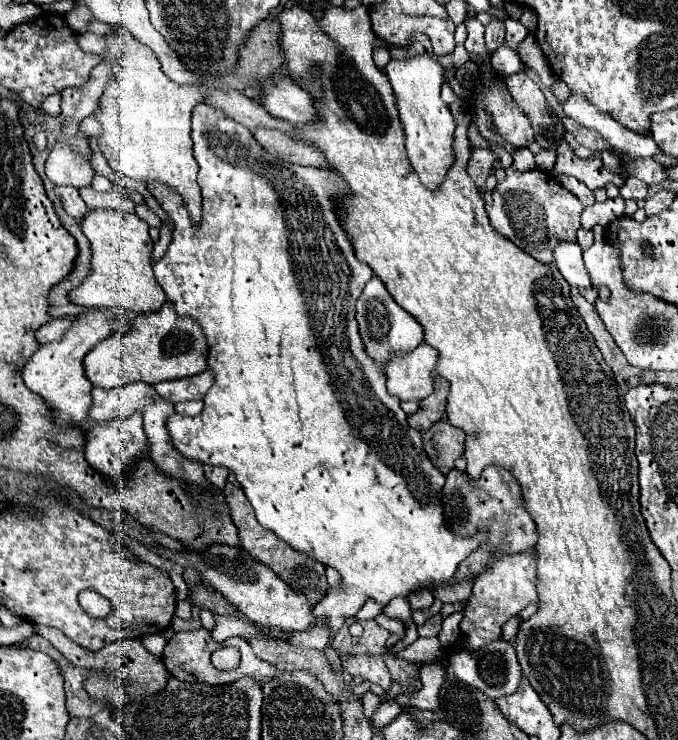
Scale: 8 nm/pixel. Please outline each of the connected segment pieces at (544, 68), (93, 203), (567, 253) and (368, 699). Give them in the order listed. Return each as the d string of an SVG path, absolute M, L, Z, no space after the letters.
M526 38L524 44L520 46L520 56L524 58L524 64L528 68L532 68L536 74L540 74L540 80L546 88L552 88L552 84L556 82L554 74L552 74L552 68L548 66L546 58L542 56L542 50L538 48L536 40L534 38Z
M92 186L80 190L82 200L86 202L88 208L112 208L112 210L122 210L122 212L134 212L134 202L128 196L122 196L118 192L96 192Z
M562 242L554 248L554 260L560 274L574 288L592 288L590 274L584 268L582 248L574 242Z
M366 692L364 696L362 696L362 706L364 706L364 714L370 718L372 716L372 712L378 708L378 704L380 704L382 700L376 696L376 694L372 694L372 692Z

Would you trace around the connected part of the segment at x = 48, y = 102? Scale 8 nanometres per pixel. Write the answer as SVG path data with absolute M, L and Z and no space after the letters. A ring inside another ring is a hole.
M52 94L52 96L48 96L48 98L44 100L44 104L42 104L42 110L54 116L56 112L60 112L60 100L62 100L60 94Z

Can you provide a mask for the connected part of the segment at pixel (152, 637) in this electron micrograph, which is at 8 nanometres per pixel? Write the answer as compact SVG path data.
M148 634L148 636L142 636L142 644L144 648L154 654L154 656L162 656L164 652L164 646L166 646L166 638L162 634Z

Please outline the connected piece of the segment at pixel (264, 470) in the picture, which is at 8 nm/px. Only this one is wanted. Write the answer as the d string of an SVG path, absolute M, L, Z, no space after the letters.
M196 104L192 110L192 140L194 140L194 158L200 164L198 172L198 184L202 188L202 226L194 230L186 208L182 206L180 196L176 196L170 188L158 182L150 182L150 192L156 196L156 200L162 204L166 214L174 220L174 234L172 242L168 246L168 252L162 256L160 262L154 264L154 276L158 284L164 288L166 298L174 304L174 310L180 316L194 318L200 328L204 330L206 342L208 342L208 366L214 372L214 384L204 396L204 410L198 416L182 416L172 414L166 422L168 434L172 438L174 448L180 452L180 456L194 460L198 464L210 464L210 466L224 466L230 472L234 472L236 480L240 482L246 498L250 500L258 522L272 530L278 538L282 538L286 544L296 548L298 552L306 552L310 558L318 560L324 566L332 566L342 576L342 584L337 595L331 595L331 588L314 607L314 624L306 632L286 632L280 638L264 636L268 640L286 642L294 648L302 650L324 650L334 640L336 632L342 628L346 618L354 616L366 598L372 598L380 604L388 604L396 596L408 596L410 592L428 586L432 582L444 582L450 580L458 568L458 564L482 542L486 540L486 534L478 534L474 538L458 538L456 534L448 532L444 528L442 518L442 504L440 504L440 490L444 486L444 474L434 468L422 448L422 436L418 430L412 430L406 422L406 414L400 408L400 400L396 396L390 396L386 390L386 376L384 366L370 360L370 356L364 352L358 324L354 318L354 304L362 294L362 288L372 278L372 270L360 262L354 256L354 250L350 248L350 242L340 228L336 214L334 214L334 198L338 194L346 194L348 186L342 178L338 178L330 170L320 168L306 168L296 164L276 164L268 156L268 152L254 140L250 130L230 118L226 118L220 110L210 108L206 104Z

